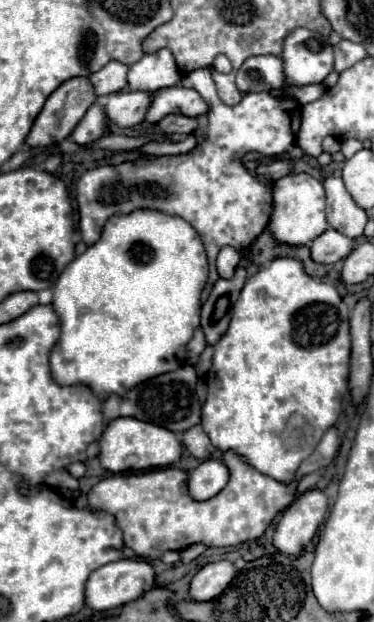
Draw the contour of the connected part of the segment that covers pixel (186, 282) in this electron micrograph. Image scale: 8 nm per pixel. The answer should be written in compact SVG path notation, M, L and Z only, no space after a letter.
M133 210L129 214L115 214L107 220L101 238L89 246L81 256L77 256L59 276L59 280L55 282L53 288L53 310L59 316L61 322L61 334L59 340L55 344L55 348L49 354L49 368L51 368L51 376L57 384L61 386L87 386L91 388L91 392L99 398L99 400L107 400L107 394L117 394L117 396L125 396L131 388L135 388L137 384L141 384L143 380L161 376L165 372L171 372L175 368L179 368L185 362L185 348L187 342L191 340L195 328L199 326L199 314L201 314L201 290L207 282L207 256L205 256L205 248L203 242L199 238L199 234L195 232L195 228L191 228L191 224L187 224L183 218L179 216L171 216L165 214L161 210Z

